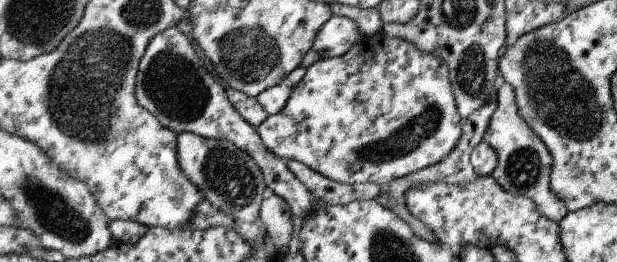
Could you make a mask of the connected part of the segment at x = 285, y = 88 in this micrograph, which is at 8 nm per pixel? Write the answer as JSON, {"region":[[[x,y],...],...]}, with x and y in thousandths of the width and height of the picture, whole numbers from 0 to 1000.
{"region":[[[485,252],[476,275],[472,275],[462,305],[455,309],[455,317],[425,351],[417,374],[425,397],[426,416],[431,416],[436,439],[446,439],[455,427],[468,393],[478,336],[494,302],[498,275],[498,260]]]}

